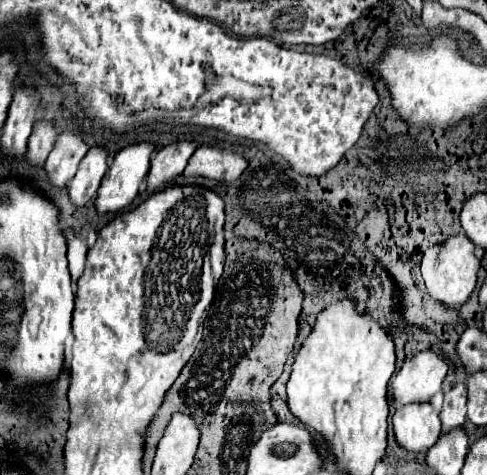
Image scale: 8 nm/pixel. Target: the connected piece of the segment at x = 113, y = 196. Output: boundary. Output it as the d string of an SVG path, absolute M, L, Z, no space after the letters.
M143 141L127 145L115 155L109 173L101 181L99 197L95 201L99 213L119 211L135 199L141 181L147 177L153 151L155 145Z

